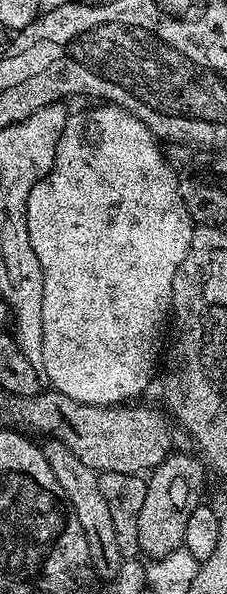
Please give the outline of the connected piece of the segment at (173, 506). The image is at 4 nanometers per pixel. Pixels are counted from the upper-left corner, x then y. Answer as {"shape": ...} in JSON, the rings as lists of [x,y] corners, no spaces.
{"shape":[[[173,452],[147,478],[144,504],[139,516],[140,553],[147,554],[147,558],[160,559],[183,546],[188,517],[192,517],[192,509],[200,505],[201,499],[198,498],[202,495],[208,472],[207,464],[197,454],[194,455]]]}

